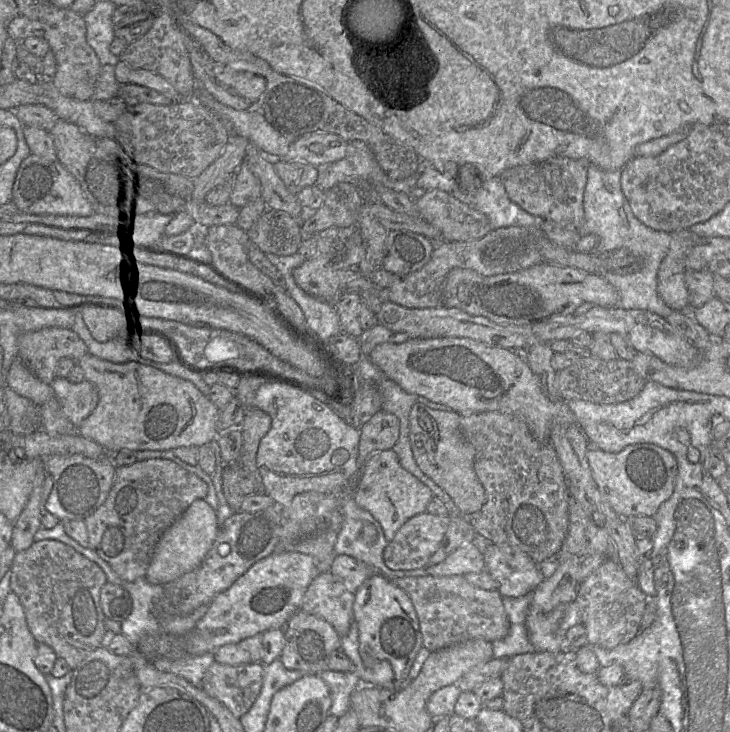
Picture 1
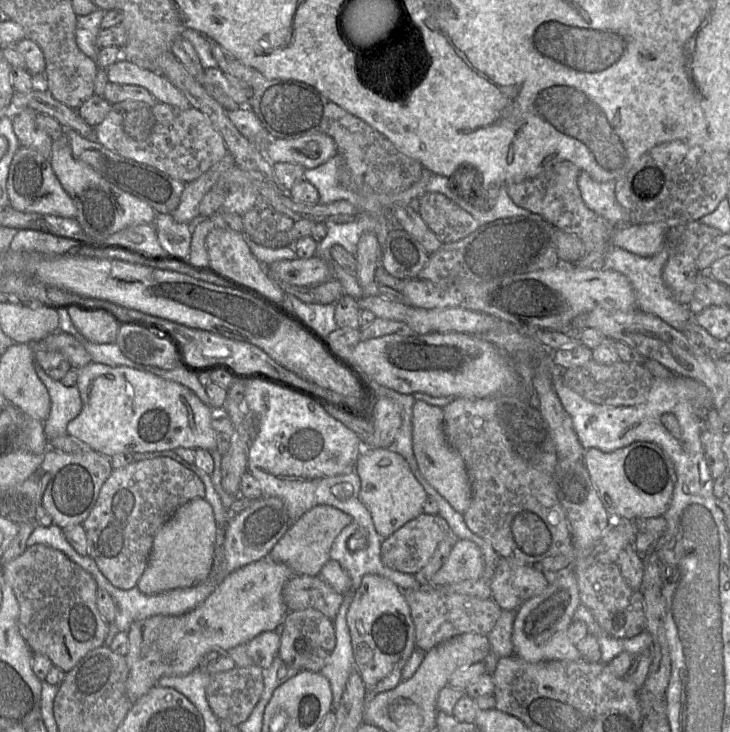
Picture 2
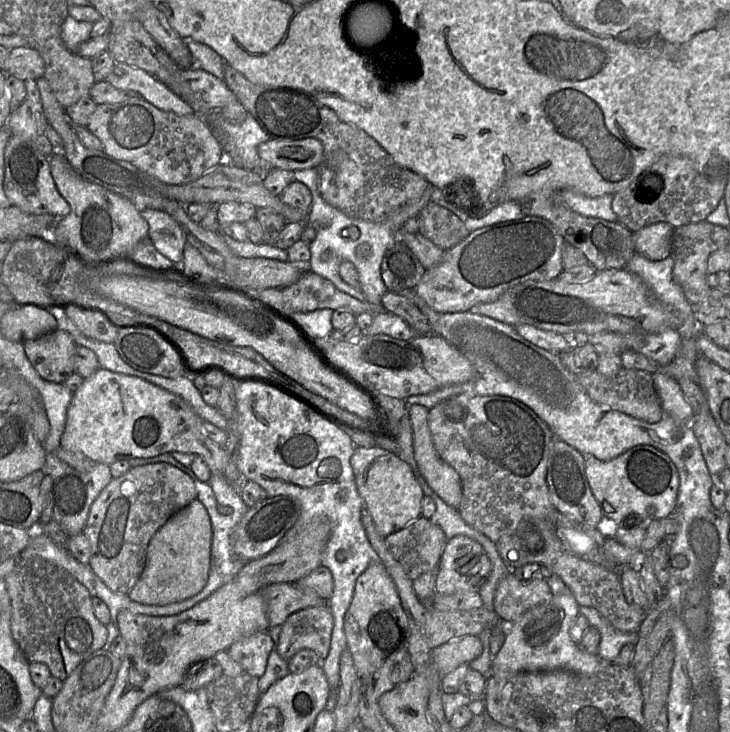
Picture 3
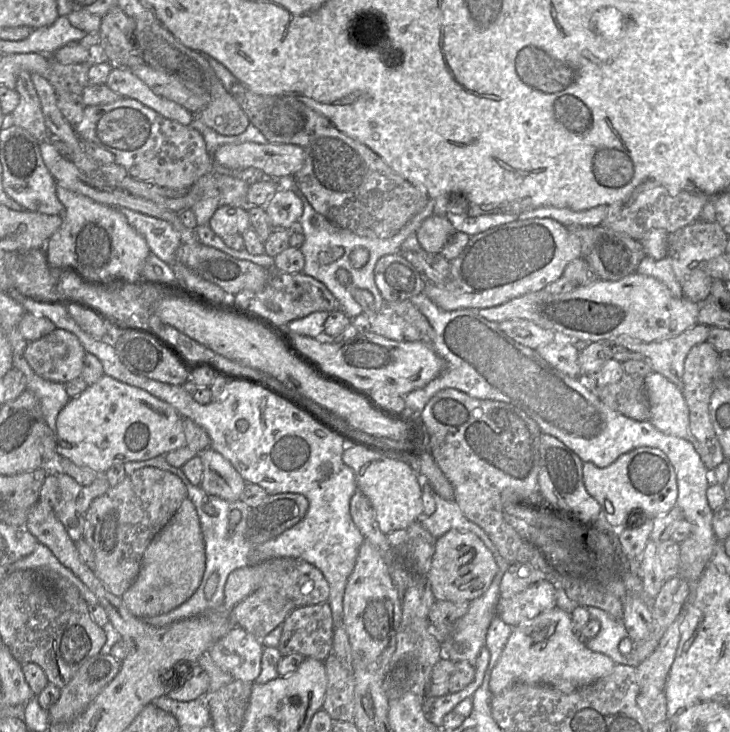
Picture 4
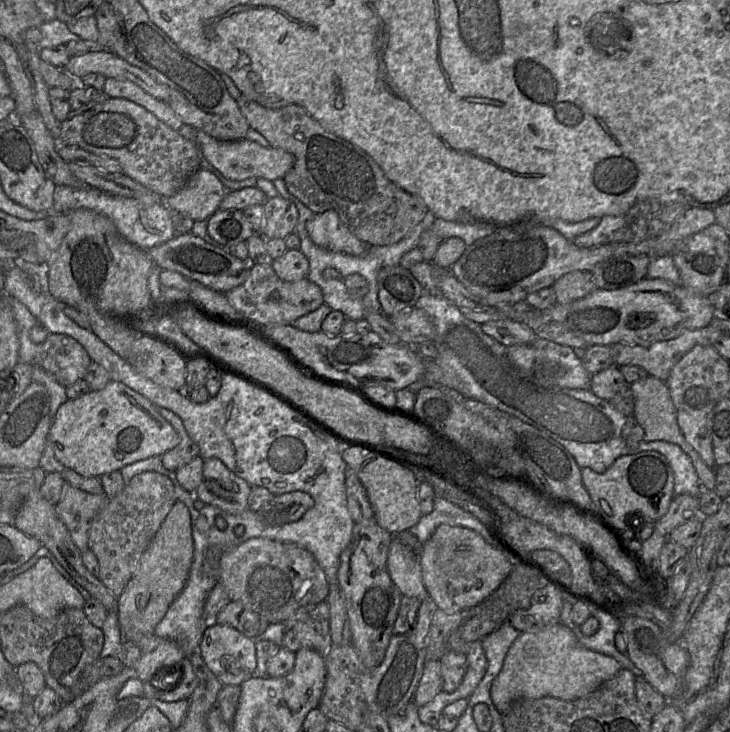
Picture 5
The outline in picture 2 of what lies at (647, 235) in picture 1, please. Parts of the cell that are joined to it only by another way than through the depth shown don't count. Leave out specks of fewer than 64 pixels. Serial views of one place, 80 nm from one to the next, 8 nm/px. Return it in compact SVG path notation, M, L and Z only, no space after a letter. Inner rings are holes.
M580 172L578 177L578 188L587 208L616 228L631 223L629 215L615 198L615 182L597 182L587 172ZM666 239L659 252L650 257L641 257L623 248L613 249L604 256L605 269L614 270L624 274L631 282L637 307L647 313L651 313L678 331L683 330L684 326L693 318L687 308L675 300L671 291L668 289L662 278L662 271L668 259Z

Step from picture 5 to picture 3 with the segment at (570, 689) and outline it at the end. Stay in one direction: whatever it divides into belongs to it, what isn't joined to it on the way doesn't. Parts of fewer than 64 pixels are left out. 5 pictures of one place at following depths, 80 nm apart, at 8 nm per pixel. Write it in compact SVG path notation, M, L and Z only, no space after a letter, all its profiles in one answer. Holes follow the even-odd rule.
M571 592L553 594L547 602L524 612L516 621L507 625L506 637L497 655L493 657L491 673L508 674L520 671L568 670L593 675L604 669L609 662L597 654L589 654L579 648L569 634L571 625L579 615L579 604Z

